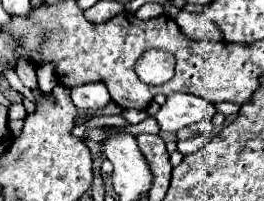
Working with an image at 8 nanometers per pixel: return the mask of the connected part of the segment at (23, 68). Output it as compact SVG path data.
M16 58L16 72L26 88L36 88L36 68L26 58Z

